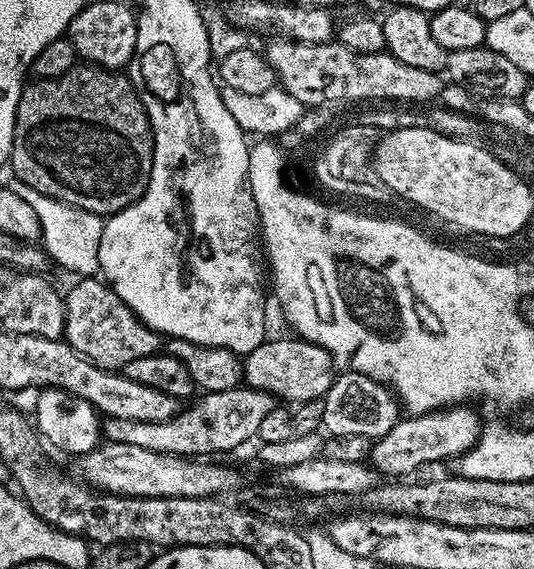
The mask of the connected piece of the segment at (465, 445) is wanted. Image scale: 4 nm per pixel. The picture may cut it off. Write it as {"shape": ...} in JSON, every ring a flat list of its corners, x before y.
{"shape":[[459,404,448,406,444,410,433,410,431,414,399,417,398,423,371,445,369,465,379,475,398,480,403,476,410,476,406,474,420,469,425,462,446,462,449,458,461,458,477,446,478,437,484,429,484,422,478,419,478,414,472,407,470,404]]}

